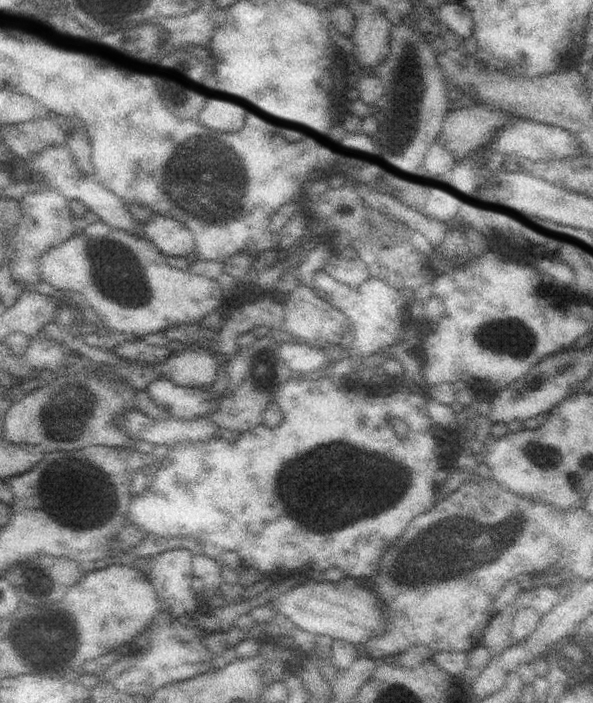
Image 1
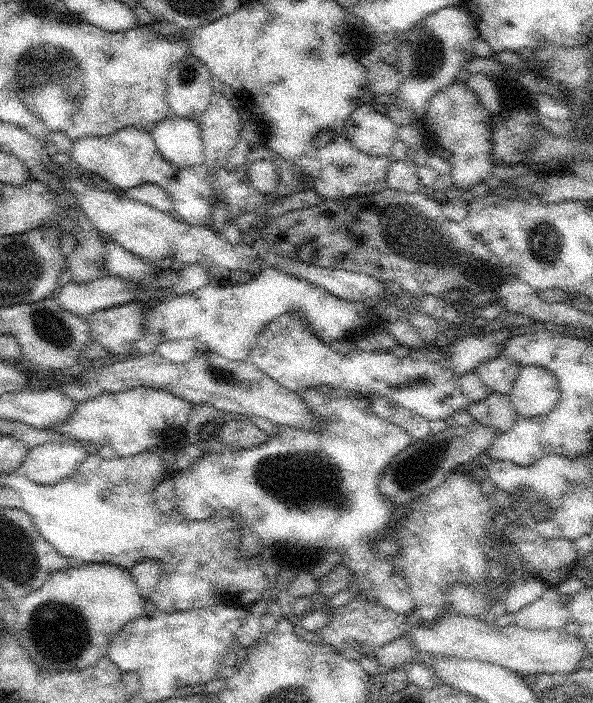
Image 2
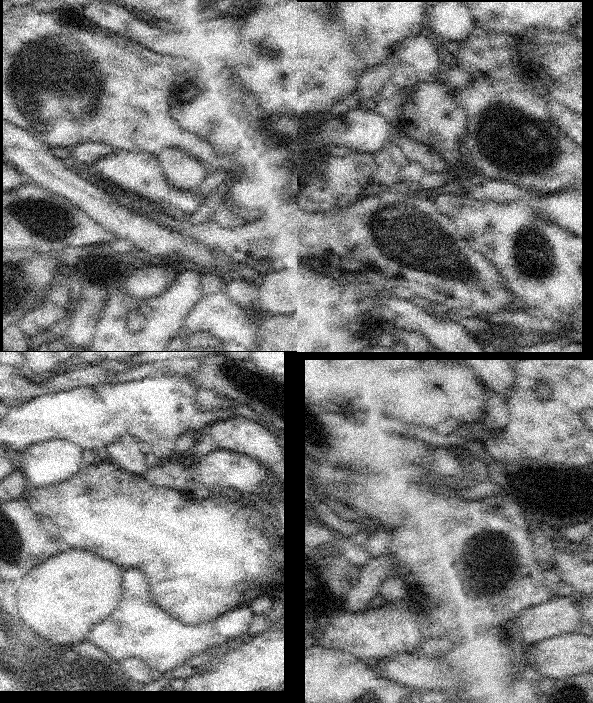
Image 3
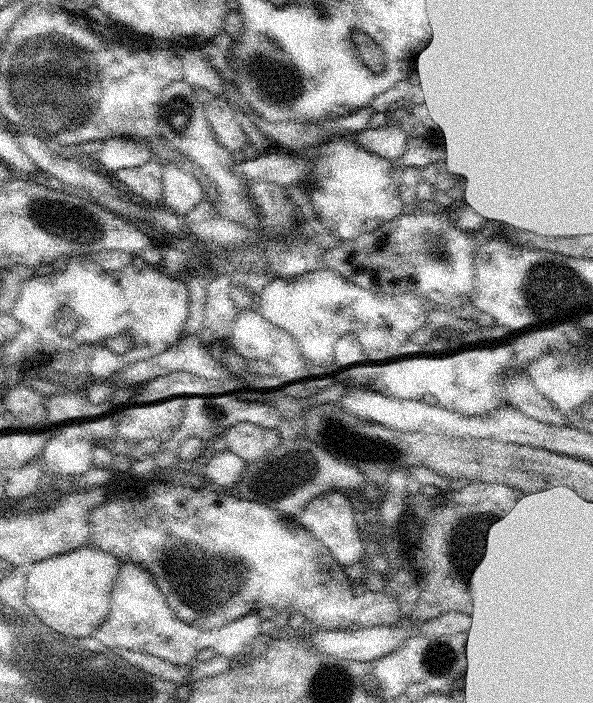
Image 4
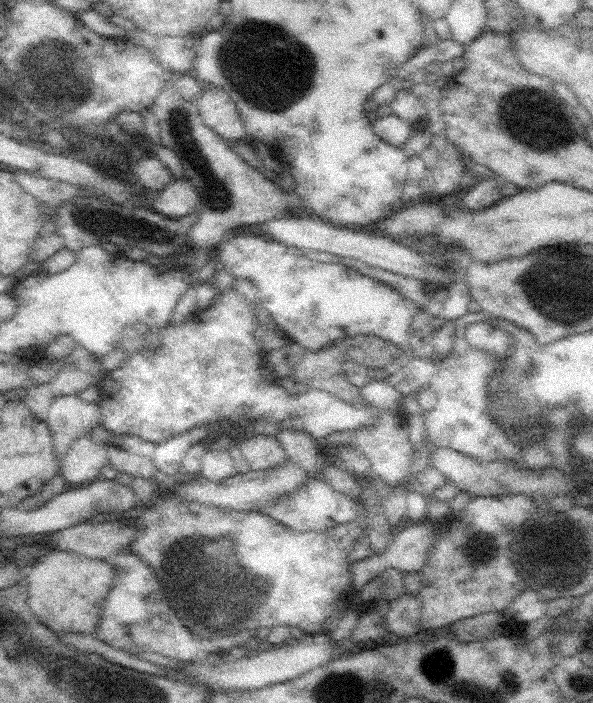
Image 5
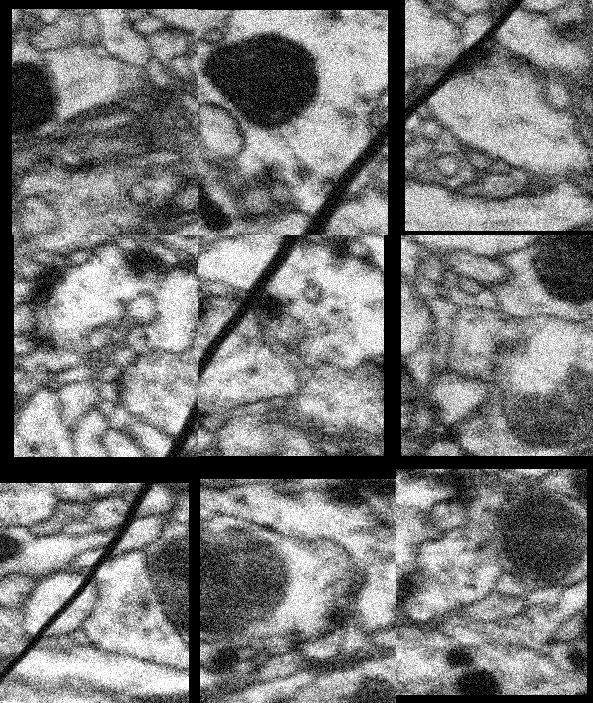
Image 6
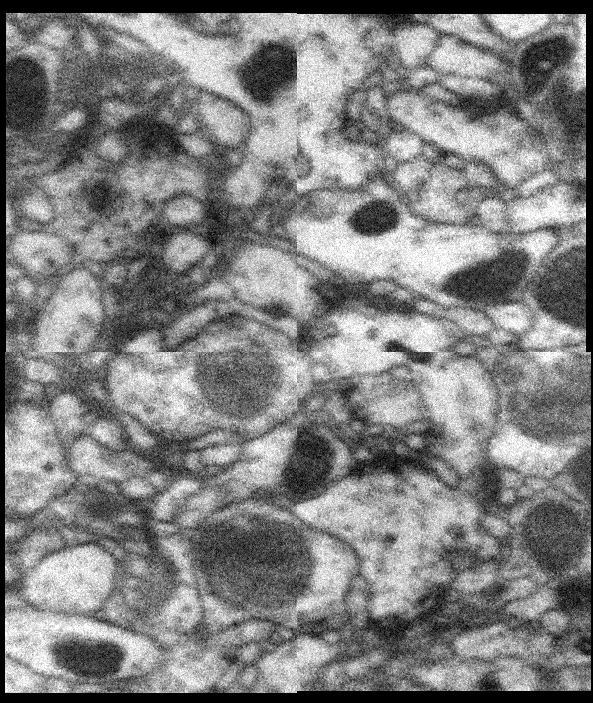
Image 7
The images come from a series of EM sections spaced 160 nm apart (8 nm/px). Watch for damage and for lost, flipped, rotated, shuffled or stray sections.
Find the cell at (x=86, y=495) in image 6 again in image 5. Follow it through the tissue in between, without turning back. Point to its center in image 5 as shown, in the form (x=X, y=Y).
(x=69, y=418)

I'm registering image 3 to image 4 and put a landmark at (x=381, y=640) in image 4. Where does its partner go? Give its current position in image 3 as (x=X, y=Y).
(x=393, y=659)

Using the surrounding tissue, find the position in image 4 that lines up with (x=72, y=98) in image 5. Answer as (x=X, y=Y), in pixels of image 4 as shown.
(x=73, y=102)

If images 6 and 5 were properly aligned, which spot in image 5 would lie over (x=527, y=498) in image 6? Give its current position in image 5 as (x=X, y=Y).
(x=538, y=510)

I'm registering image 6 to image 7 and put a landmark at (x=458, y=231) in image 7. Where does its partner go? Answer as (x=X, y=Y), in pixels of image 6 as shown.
(x=465, y=206)

